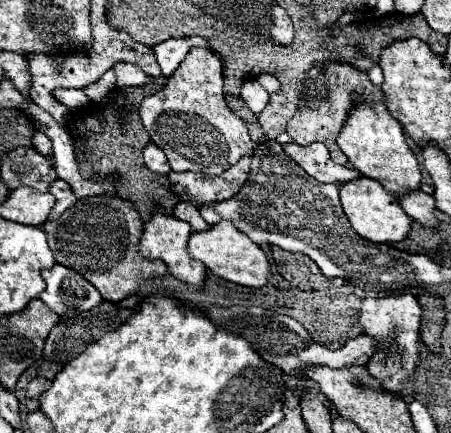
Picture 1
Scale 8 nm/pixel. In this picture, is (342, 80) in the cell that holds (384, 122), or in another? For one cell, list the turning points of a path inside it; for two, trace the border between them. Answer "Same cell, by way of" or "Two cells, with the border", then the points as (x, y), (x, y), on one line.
Two cells, with the border (340, 134), (340, 131), (344, 128), (344, 123), (348, 120), (359, 98), (367, 102), (379, 101), (380, 103), (385, 103)

